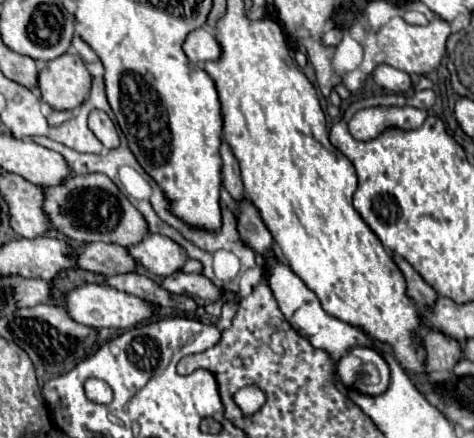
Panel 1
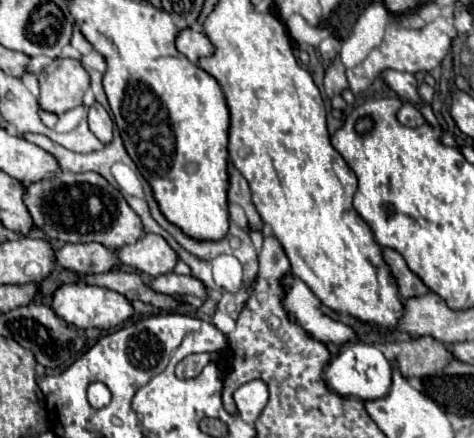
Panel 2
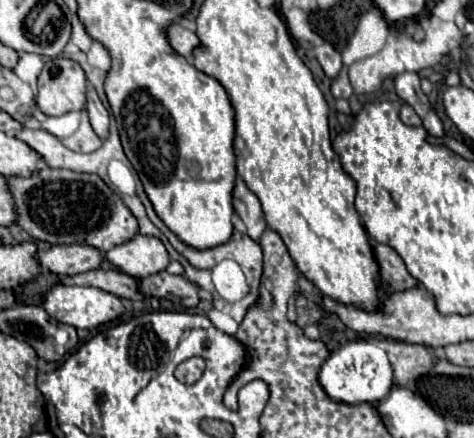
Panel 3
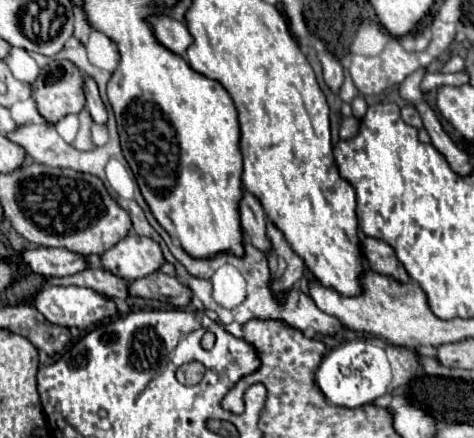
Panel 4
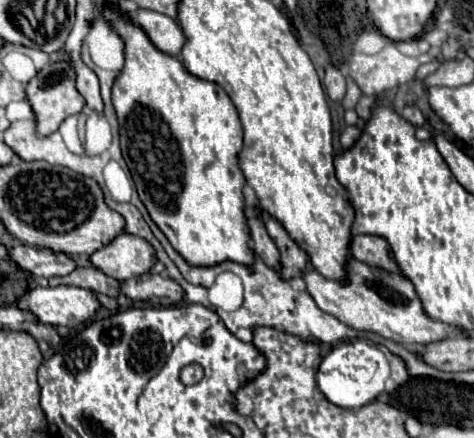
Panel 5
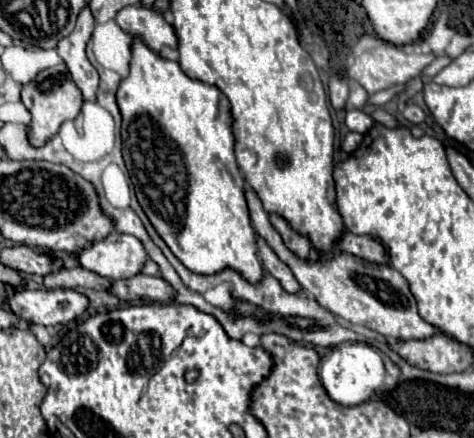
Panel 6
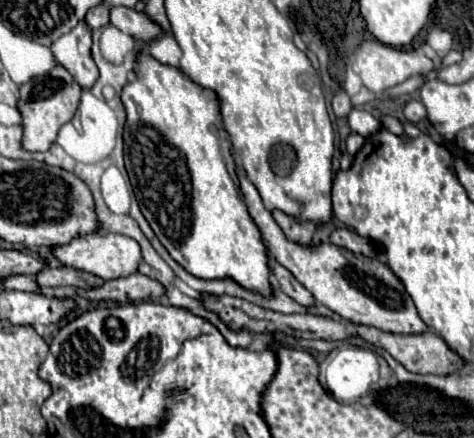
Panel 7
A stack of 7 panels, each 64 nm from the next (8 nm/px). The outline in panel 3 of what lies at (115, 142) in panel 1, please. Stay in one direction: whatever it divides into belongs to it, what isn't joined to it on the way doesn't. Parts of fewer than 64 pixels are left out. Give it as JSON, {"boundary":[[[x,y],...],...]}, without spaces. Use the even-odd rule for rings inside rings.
{"boundary":[[[94,88],[88,90],[88,104],[86,104],[86,110],[90,114],[90,124],[92,124],[92,130],[104,140],[108,138],[108,130],[110,130],[110,114],[108,110],[102,106],[98,94],[94,92]]]}

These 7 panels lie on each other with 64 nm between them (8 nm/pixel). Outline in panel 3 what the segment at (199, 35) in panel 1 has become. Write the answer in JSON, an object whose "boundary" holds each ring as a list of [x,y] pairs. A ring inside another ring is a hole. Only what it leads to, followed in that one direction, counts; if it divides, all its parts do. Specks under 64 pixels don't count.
{"boundary":[[[176,22],[176,24],[172,24],[172,26],[168,28],[168,36],[170,36],[172,48],[174,48],[178,54],[182,54],[184,58],[188,58],[188,60],[192,62],[192,52],[200,46],[200,40],[198,40],[196,32],[186,30],[186,28],[182,28],[182,26]]]}

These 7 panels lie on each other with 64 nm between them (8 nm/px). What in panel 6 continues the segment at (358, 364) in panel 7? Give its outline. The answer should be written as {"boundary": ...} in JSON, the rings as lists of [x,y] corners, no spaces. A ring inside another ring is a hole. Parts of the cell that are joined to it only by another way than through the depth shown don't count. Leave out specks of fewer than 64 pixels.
{"boundary":[[[348,342],[348,344],[340,344],[336,348],[332,348],[330,356],[322,362],[320,366],[320,382],[326,390],[326,394],[340,406],[358,406],[362,402],[366,402],[384,382],[384,376],[386,376],[386,390],[392,390],[398,380],[402,378],[400,374],[400,368],[384,354],[384,362],[382,362],[382,356],[378,354],[378,350],[370,344],[362,344],[362,342]],[[384,362],[386,362],[386,368],[384,368]]]}

